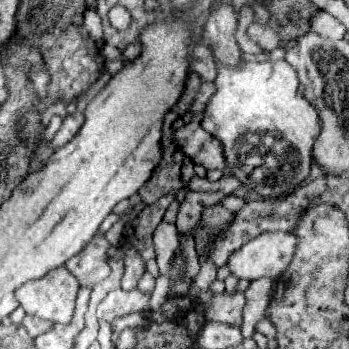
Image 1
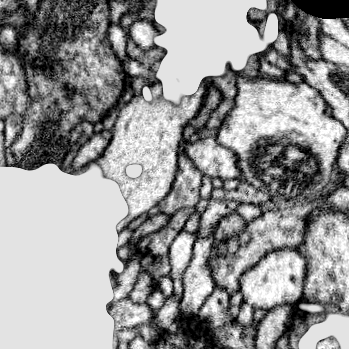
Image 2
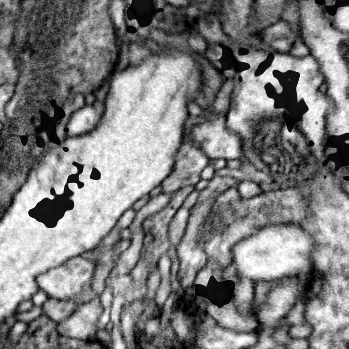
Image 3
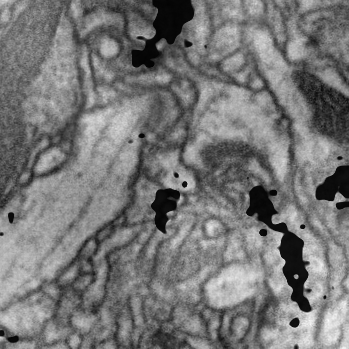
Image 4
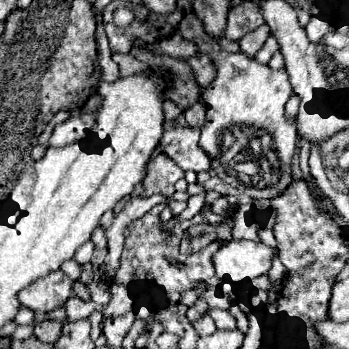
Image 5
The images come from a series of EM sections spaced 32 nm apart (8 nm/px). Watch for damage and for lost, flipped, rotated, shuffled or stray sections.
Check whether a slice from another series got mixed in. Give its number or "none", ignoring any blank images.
none

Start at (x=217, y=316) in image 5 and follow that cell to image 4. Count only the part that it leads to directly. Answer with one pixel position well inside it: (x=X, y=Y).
(x=203, y=348)

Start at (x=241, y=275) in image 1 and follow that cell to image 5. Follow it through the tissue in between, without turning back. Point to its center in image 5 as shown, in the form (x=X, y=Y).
(x=242, y=260)

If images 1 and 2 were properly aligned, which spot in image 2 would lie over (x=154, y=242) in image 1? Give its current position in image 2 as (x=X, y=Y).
(x=170, y=255)

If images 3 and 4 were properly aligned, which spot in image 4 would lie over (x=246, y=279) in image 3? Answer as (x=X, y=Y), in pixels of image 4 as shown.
(x=216, y=309)

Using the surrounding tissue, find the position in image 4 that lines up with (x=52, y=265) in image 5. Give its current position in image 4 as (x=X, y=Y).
(x=31, y=285)

